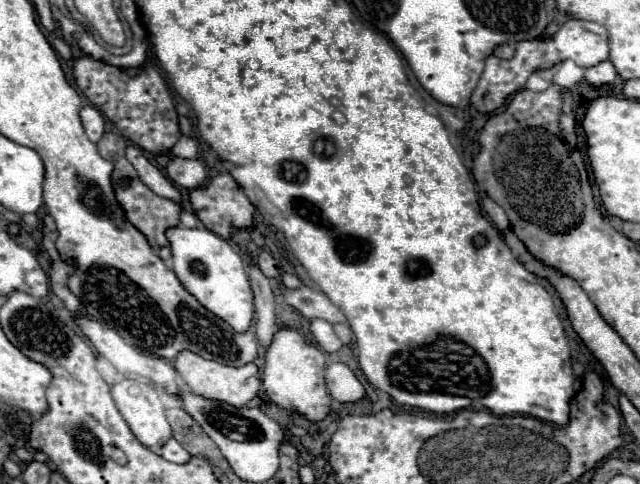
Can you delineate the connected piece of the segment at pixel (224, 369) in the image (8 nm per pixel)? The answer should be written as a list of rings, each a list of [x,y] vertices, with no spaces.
[[[183,350],[177,358],[175,358],[175,368],[181,374],[181,378],[185,380],[185,384],[199,396],[211,398],[211,400],[219,400],[219,402],[227,402],[231,406],[245,406],[247,402],[251,402],[259,388],[261,388],[261,380],[259,380],[259,370],[257,366],[245,364],[241,368],[235,366],[227,366],[227,364],[219,364],[215,360],[205,360],[199,354],[191,352],[191,350]]]

